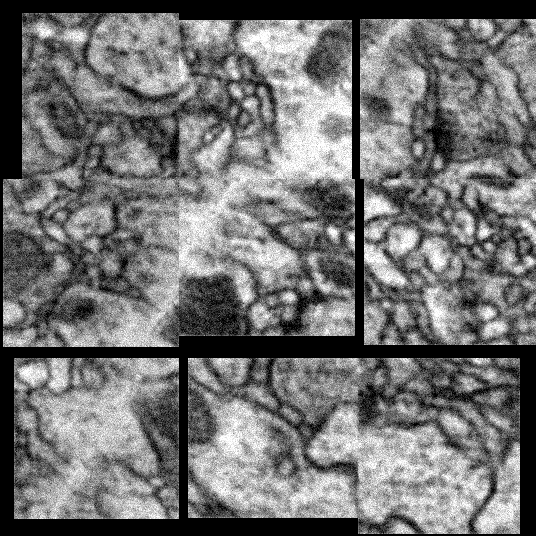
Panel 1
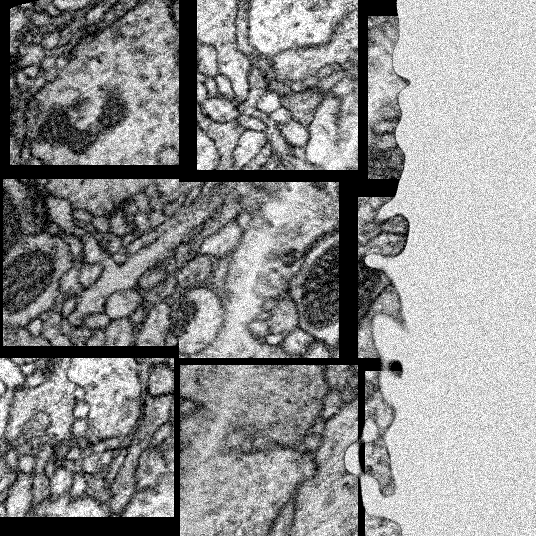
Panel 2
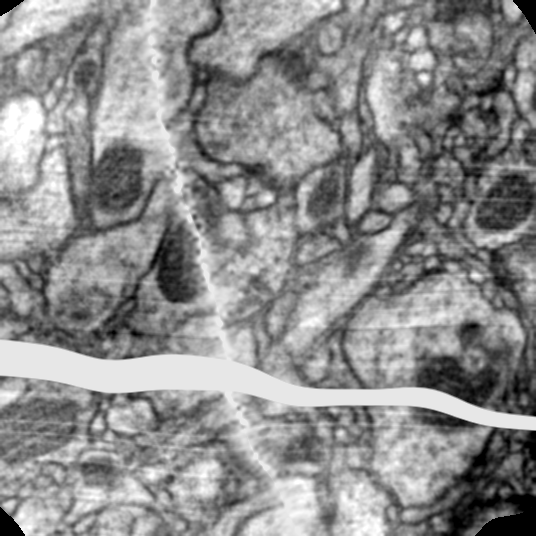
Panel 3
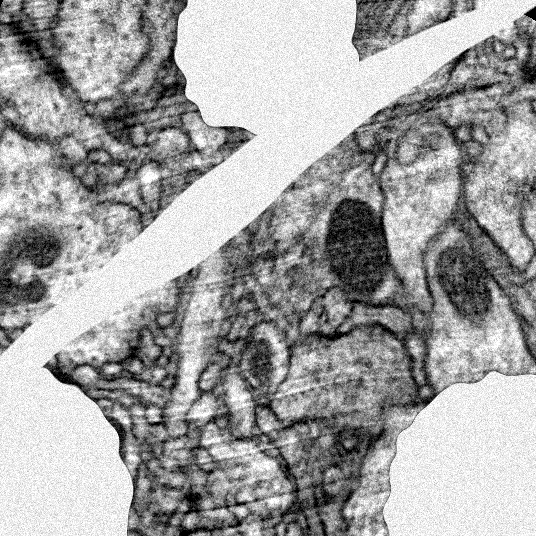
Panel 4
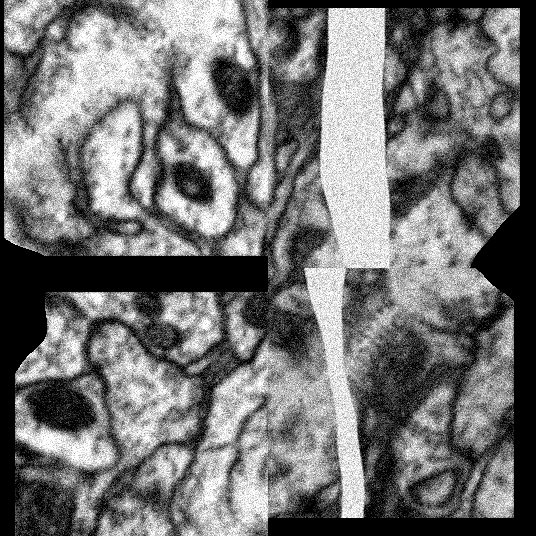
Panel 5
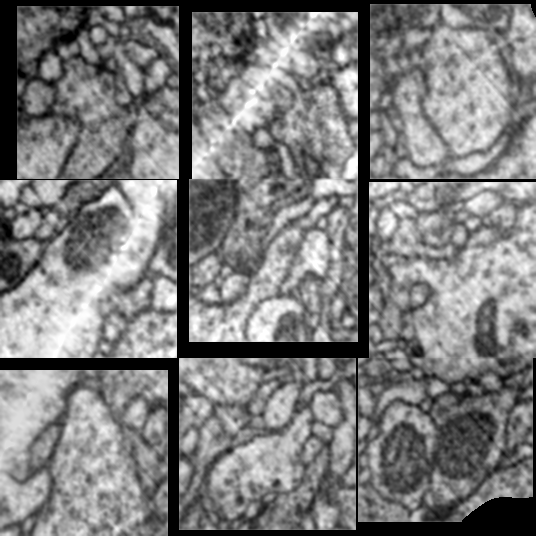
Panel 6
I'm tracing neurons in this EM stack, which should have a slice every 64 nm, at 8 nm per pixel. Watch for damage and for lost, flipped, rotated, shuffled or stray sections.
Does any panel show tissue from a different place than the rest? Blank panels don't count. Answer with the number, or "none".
5

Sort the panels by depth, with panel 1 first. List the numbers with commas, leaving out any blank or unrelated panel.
1, 3, 4, 2, 6

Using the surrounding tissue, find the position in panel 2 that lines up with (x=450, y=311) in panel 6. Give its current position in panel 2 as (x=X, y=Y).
(x=134, y=147)

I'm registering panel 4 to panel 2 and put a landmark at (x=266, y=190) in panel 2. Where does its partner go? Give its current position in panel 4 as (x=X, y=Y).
(x=206, y=163)

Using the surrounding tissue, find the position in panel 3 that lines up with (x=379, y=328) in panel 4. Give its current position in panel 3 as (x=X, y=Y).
(x=206, y=152)

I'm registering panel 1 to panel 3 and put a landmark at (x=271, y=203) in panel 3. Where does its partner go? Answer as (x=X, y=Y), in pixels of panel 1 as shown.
(x=288, y=290)

